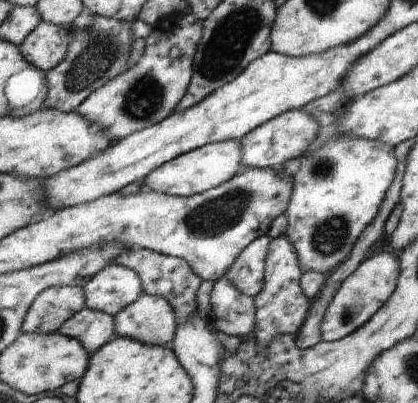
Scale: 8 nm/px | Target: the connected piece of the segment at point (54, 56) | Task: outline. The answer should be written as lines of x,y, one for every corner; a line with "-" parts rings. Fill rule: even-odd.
42,21
28,34
19,49
23,57
42,72
58,66
71,43
71,29

